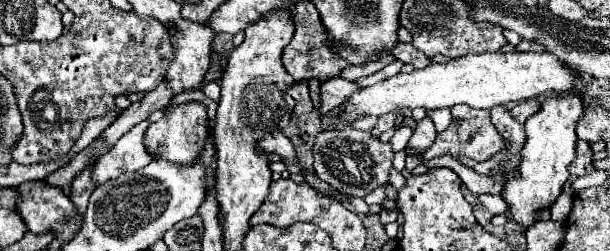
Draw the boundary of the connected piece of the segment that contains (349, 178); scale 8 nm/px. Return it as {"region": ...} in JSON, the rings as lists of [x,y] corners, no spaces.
{"region":[[[344,128],[344,130],[324,130],[316,136],[314,146],[314,172],[320,180],[328,182],[332,188],[348,194],[364,198],[370,190],[388,182],[388,172],[392,168],[394,152],[390,144],[382,144],[370,132]]]}

